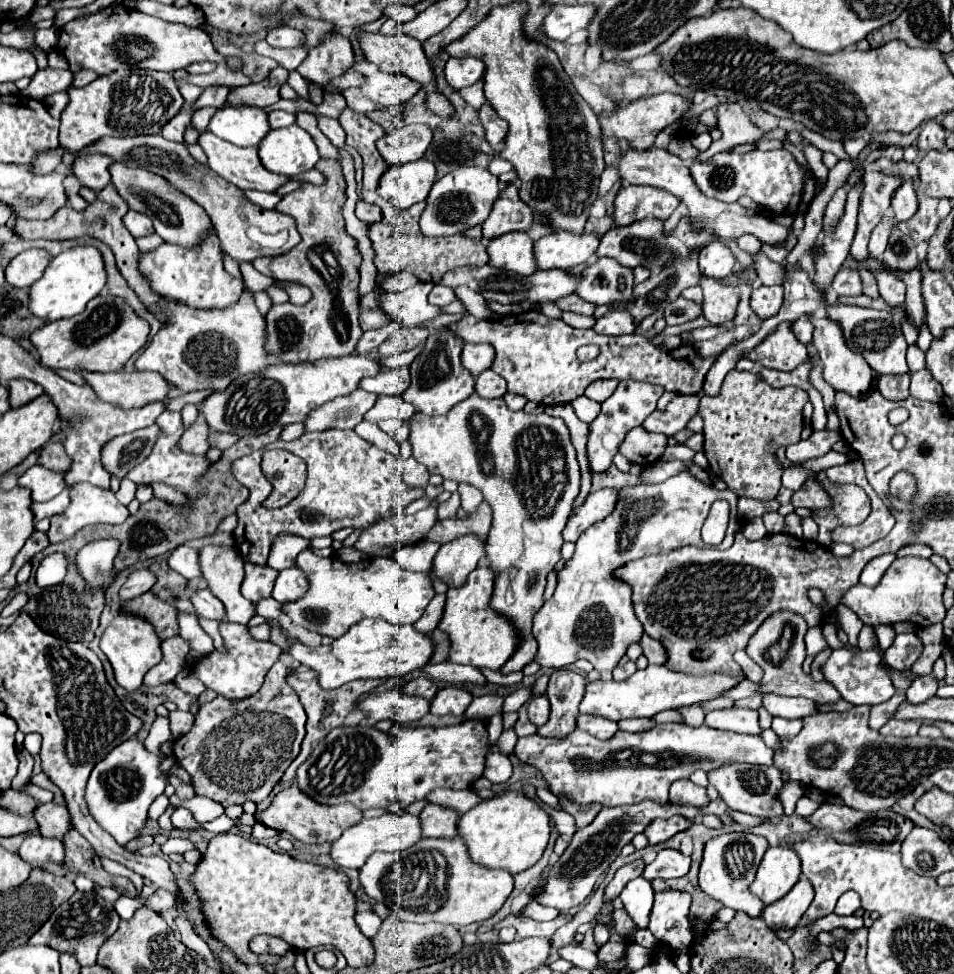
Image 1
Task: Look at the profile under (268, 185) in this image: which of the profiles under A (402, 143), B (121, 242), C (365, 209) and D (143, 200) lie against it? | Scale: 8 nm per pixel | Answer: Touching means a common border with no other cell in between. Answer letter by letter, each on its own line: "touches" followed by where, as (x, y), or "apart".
A: apart
B: apart
C: apart
D: apart

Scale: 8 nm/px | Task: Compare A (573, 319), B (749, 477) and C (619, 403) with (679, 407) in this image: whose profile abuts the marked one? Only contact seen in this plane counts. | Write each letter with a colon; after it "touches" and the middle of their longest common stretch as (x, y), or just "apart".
A: apart
B: touches (698, 405)
C: touches (647, 417)

